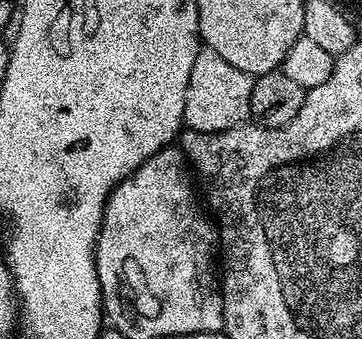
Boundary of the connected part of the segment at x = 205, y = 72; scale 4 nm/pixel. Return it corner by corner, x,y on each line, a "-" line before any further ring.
201,48
198,56
194,56
194,68
190,71
190,84
186,88
184,126
190,130
215,132
247,123
252,112
250,92
253,81
253,75
242,72
242,68
234,68
234,64
222,60
218,52

